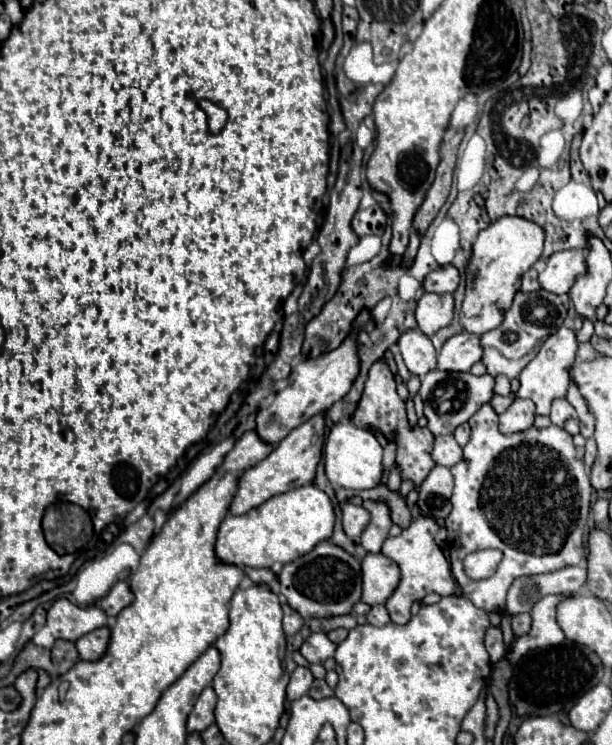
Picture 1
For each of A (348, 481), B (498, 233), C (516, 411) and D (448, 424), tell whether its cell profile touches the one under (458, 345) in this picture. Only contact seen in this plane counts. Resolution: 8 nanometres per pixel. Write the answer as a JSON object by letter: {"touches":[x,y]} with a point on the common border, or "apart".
{"A":"apart","B":{"touches":[470,332]},"C":"apart","D":{"touches":[452,370]}}

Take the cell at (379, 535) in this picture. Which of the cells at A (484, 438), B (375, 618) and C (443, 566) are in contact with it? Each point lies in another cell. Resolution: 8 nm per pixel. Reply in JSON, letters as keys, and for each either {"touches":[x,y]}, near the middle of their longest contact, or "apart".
{"A":"apart","B":"apart","C":{"touches":[383,543]}}

